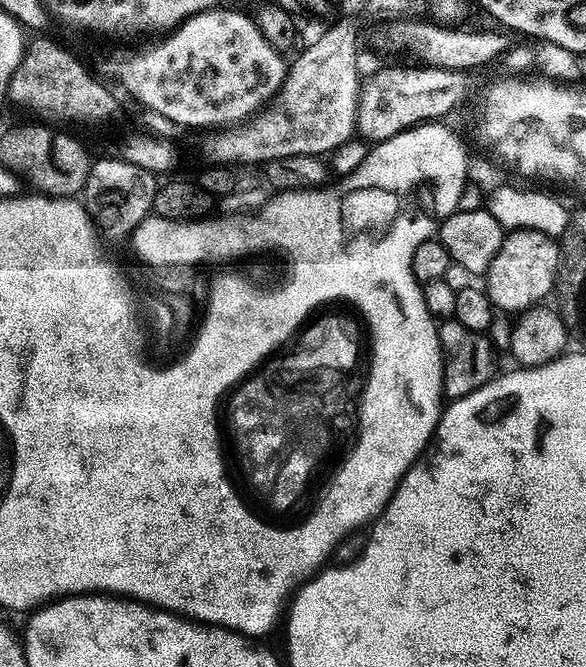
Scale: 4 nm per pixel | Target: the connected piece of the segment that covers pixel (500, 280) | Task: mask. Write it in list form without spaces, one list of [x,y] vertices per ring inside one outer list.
[[[525,228],[509,231],[486,273],[486,291],[493,309],[519,314],[547,301],[544,299],[549,299],[556,287],[559,265],[560,245],[553,237]]]

